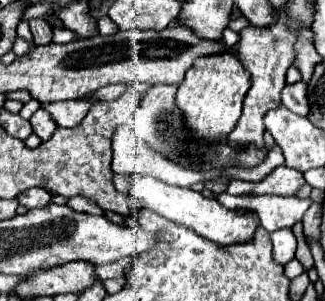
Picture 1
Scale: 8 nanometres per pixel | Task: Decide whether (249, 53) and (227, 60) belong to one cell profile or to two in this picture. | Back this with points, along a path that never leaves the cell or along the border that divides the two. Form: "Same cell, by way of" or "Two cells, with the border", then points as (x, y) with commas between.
Two cells, with the border (242, 113), (246, 93), (251, 87), (251, 75), (234, 49)

